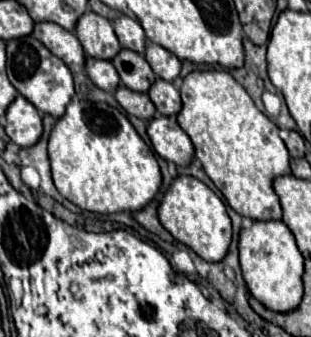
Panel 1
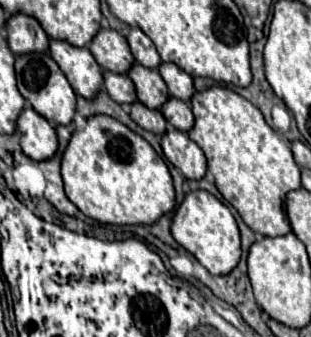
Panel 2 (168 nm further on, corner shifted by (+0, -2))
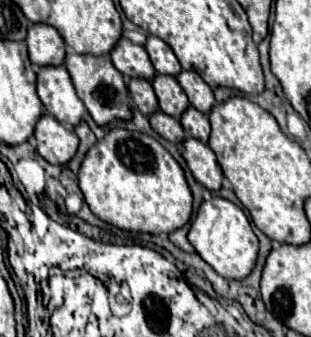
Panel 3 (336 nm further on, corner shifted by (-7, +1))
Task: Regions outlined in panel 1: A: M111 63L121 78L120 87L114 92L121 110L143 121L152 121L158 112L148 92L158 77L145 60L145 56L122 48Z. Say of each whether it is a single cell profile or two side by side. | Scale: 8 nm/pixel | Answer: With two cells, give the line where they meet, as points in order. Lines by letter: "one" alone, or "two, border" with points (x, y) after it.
A: two, border (121, 84), (137, 92), (147, 93)

